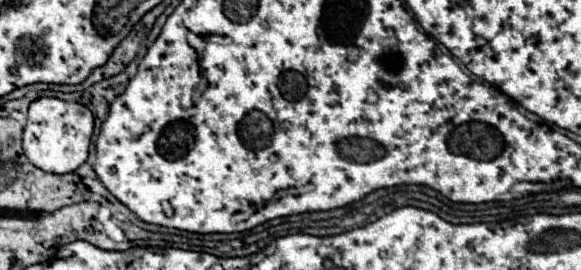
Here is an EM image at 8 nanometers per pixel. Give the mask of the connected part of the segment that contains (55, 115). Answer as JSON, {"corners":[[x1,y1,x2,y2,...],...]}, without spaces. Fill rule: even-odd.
{"corners":[[39,98,31,102,23,130,23,152,31,164,45,172,75,172,85,160,93,134,93,114,83,104,69,104,59,98]]}

